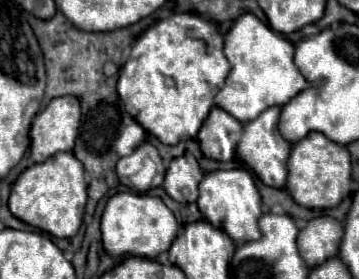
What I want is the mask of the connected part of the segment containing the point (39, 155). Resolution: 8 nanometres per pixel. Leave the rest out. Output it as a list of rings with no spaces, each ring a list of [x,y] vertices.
[[[57,97],[31,125],[31,159],[35,163],[47,161],[57,151],[71,151],[77,139],[81,109],[77,97]]]

